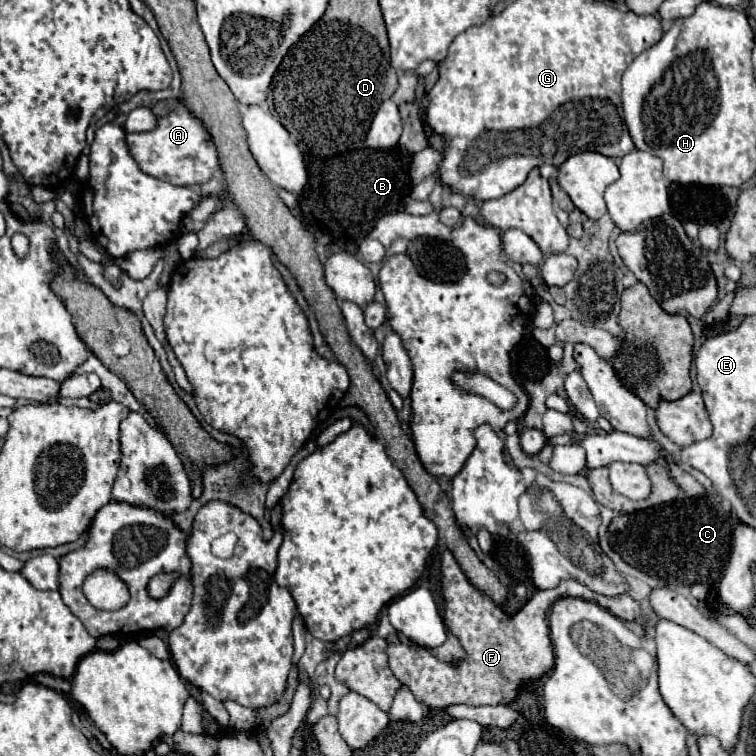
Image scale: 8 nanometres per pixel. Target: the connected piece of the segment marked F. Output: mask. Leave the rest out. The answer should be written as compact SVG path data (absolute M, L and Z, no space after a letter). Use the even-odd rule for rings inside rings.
M449 550L443 552L441 572L445 598L445 626L461 642L465 658L459 662L441 662L427 648L415 644L391 644L387 650L389 668L393 670L397 680L401 684L407 684L415 698L429 708L447 708L453 704L509 704L511 698L517 696L519 684L523 680L535 680L547 674L555 664L553 646L549 638L547 610L557 602L557 598L571 596L595 602L621 620L639 620L643 616L639 604L631 596L607 598L591 592L577 580L563 580L553 590L535 592L535 596L513 618L509 618L485 592L477 590L467 580Z

